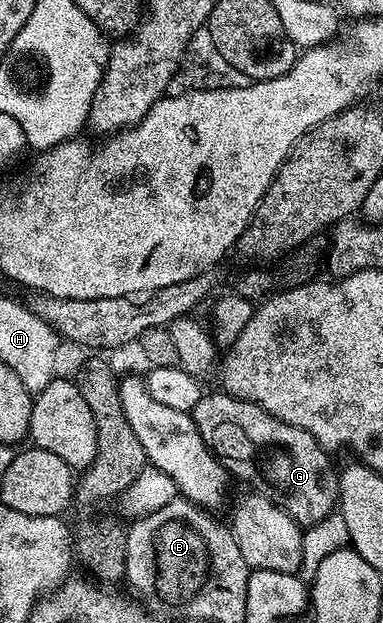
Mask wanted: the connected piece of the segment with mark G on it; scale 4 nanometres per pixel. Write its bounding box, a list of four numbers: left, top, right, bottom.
[192,390,339,526]

